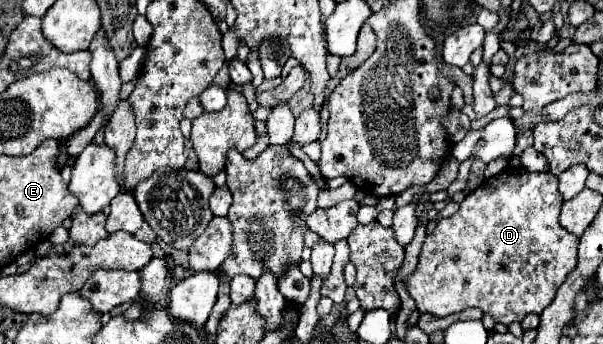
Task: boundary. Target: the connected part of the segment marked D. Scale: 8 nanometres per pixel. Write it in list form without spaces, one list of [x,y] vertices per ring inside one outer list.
[[[506,168],[504,172],[484,180],[482,186],[464,198],[454,216],[442,218],[426,236],[416,270],[404,278],[404,286],[414,298],[418,312],[448,316],[474,306],[484,314],[492,314],[496,322],[506,326],[522,322],[530,312],[540,316],[542,310],[554,300],[562,282],[576,268],[578,260],[578,238],[558,224],[562,202],[558,178],[548,172]]]

